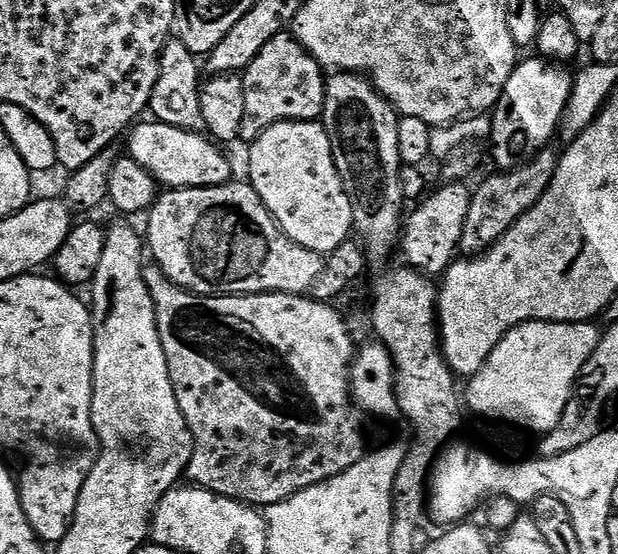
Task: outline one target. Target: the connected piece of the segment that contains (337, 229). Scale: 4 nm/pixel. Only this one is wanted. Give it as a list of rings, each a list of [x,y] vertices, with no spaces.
[[[323,121],[279,122],[262,132],[247,150],[247,181],[294,244],[327,256],[349,241],[354,230],[350,196],[346,196],[346,188],[338,176]]]

